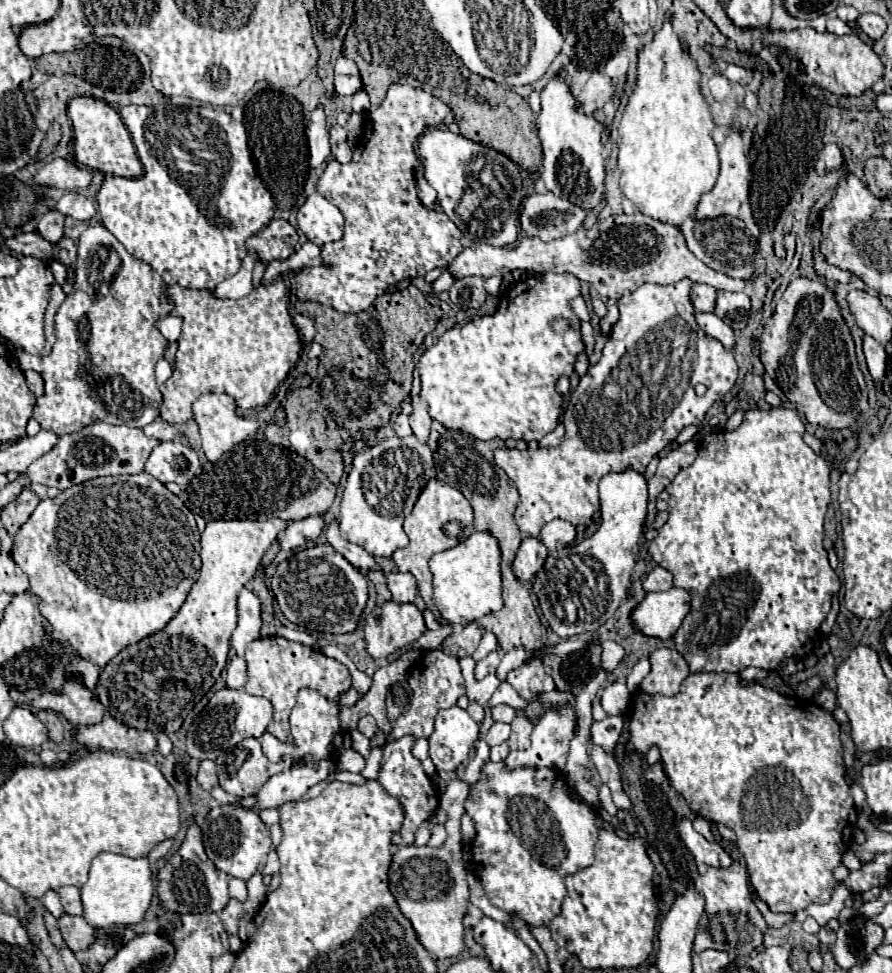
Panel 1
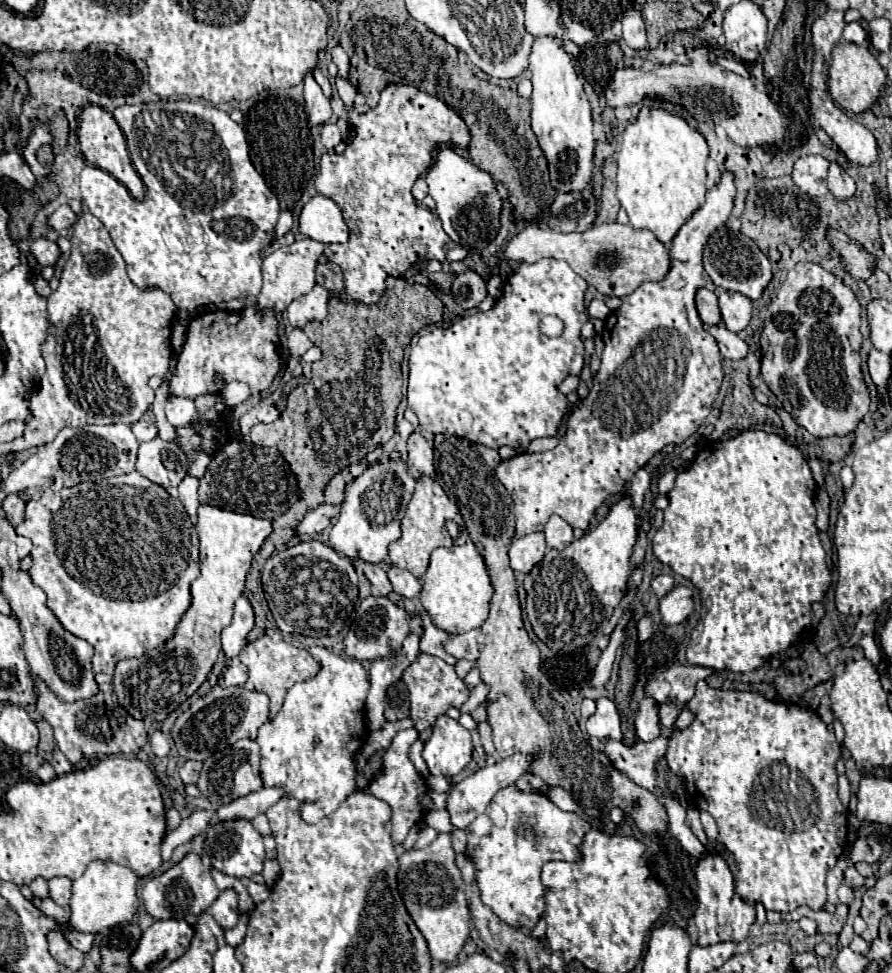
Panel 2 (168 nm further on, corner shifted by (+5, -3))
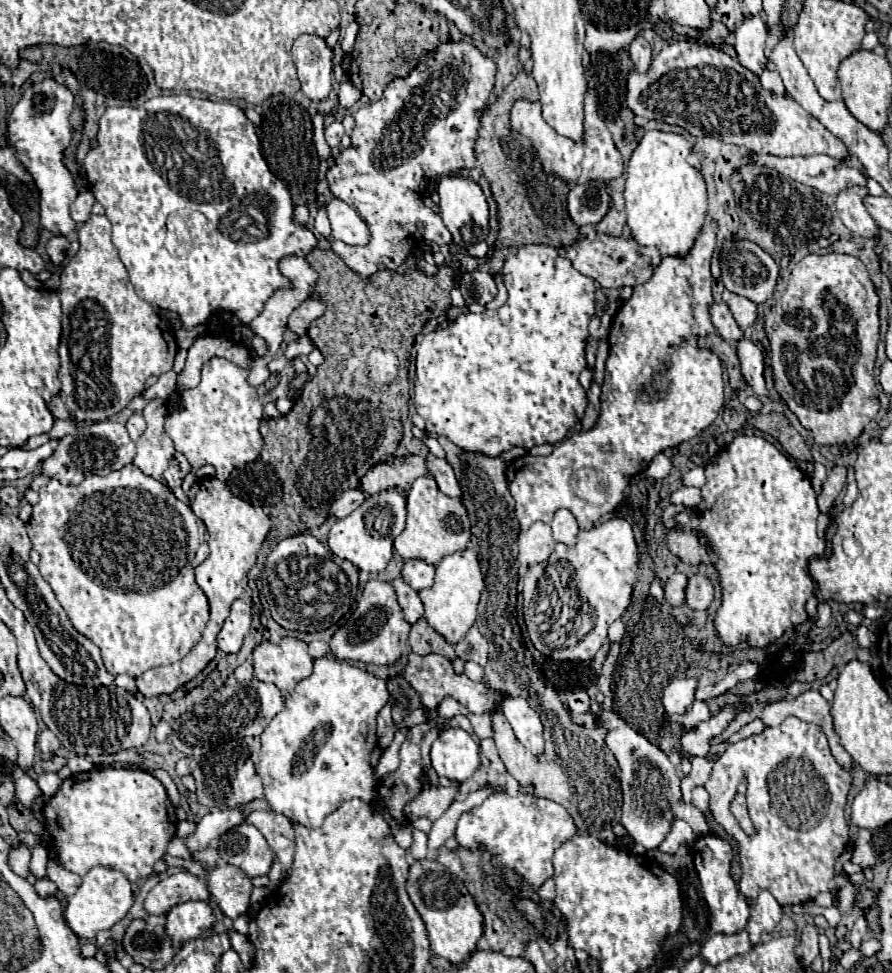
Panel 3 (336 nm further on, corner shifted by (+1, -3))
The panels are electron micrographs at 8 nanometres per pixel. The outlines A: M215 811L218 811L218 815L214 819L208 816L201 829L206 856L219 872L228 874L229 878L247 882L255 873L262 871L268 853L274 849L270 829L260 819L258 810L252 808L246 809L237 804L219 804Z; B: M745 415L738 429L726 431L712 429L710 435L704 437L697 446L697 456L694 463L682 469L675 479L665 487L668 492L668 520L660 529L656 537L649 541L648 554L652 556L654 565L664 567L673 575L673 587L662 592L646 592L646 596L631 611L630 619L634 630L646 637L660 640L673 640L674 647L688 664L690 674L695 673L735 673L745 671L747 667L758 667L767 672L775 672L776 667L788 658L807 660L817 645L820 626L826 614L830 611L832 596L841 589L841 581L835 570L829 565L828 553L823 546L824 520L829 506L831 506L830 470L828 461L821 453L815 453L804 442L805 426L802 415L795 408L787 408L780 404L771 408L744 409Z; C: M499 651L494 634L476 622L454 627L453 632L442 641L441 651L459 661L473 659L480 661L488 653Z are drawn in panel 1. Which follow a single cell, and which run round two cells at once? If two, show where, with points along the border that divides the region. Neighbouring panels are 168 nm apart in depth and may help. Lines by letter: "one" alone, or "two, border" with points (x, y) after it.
A: one
B: two, border (673, 587), (678, 586), (686, 591), (689, 595), (690, 607), (672, 638)
C: two, border (485, 632), (477, 645), (470, 658)

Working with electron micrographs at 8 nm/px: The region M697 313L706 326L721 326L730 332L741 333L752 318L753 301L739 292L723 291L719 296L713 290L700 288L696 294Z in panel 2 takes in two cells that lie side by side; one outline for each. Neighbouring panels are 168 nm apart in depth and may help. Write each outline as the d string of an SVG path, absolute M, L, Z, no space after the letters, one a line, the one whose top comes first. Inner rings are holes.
M705 287L700 288L696 294L697 313L701 321L706 326L721 326L724 325L723 317L720 314L718 296L713 290L708 290Z
M723 291L718 296L720 314L725 328L741 333L752 318L753 301L739 292Z

